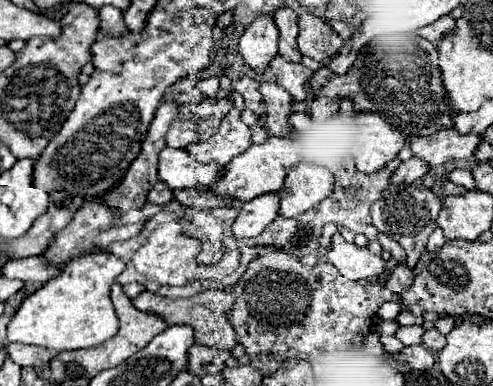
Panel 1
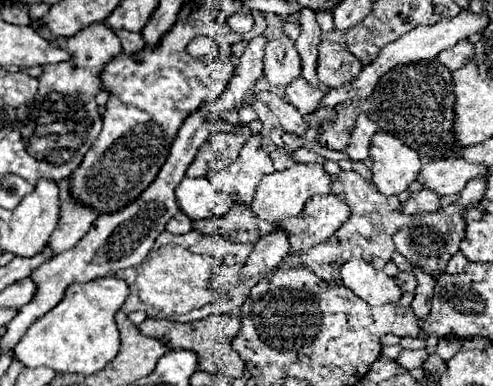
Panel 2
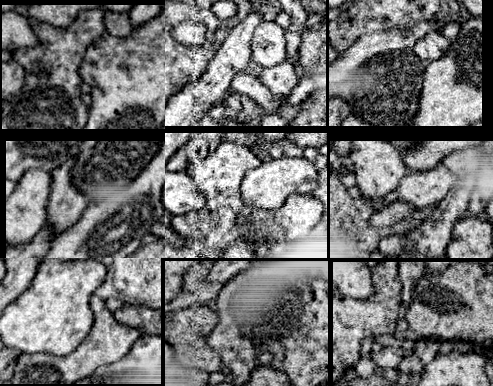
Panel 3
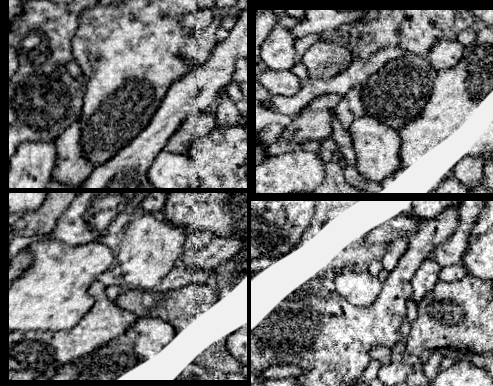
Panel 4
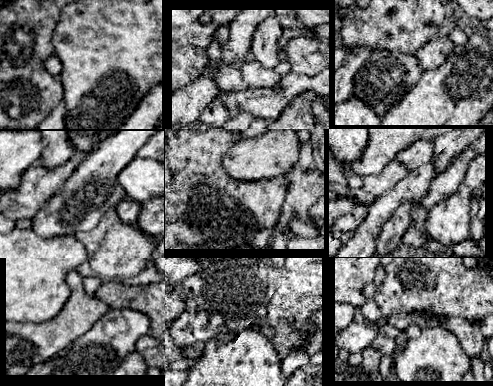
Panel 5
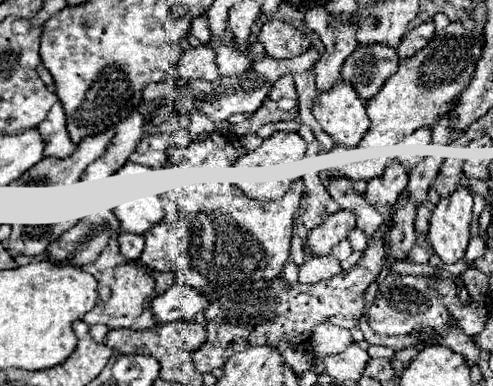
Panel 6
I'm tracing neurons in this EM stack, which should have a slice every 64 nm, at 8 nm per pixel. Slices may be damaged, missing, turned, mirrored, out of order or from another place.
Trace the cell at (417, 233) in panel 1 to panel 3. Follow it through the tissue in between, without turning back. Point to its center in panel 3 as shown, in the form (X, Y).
(429, 241)

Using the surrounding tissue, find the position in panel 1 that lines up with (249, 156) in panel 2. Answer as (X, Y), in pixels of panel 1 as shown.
(229, 128)

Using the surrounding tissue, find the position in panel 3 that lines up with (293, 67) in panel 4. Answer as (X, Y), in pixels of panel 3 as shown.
(285, 59)

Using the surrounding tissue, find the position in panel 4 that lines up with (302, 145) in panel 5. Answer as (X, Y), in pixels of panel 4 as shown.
(330, 160)

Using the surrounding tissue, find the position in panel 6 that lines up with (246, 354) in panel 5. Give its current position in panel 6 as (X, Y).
(260, 383)

